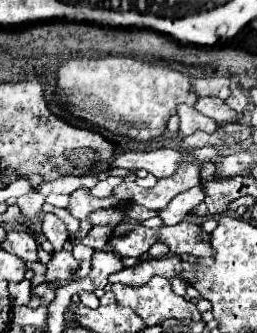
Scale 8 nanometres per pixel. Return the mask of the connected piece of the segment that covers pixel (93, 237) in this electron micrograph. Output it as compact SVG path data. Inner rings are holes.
M95 226L87 236L79 238L79 240L77 238L69 238L69 242L71 244L85 244L85 246L91 246L93 250L101 250L113 229L111 226Z

